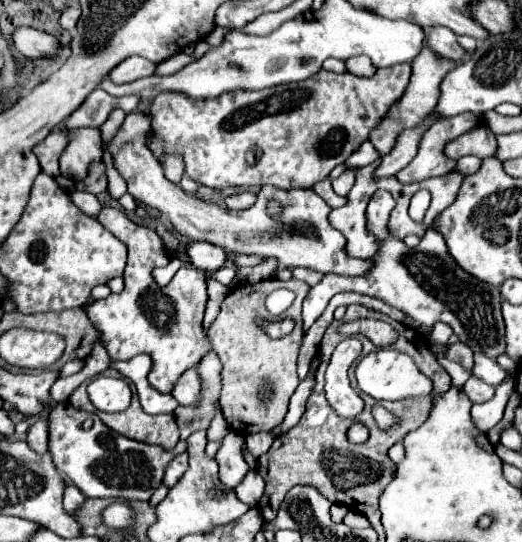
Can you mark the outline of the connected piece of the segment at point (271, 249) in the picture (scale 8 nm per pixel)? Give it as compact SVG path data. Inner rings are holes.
M128 113L118 133L112 141L102 143L102 149L112 155L114 167L128 183L128 193L166 213L170 223L190 241L208 241L226 249L228 253L246 253L260 257L276 257L282 267L308 267L320 273L340 273L340 275L362 275L364 261L346 255L346 239L328 223L328 213L332 211L312 189L278 189L264 185L258 193L258 201L244 211L234 211L224 205L202 201L194 195L180 191L178 185L164 179L162 165L154 159L146 147L146 133L150 131L150 119L142 113ZM276 197L284 205L280 219L270 219L266 215L266 201Z

